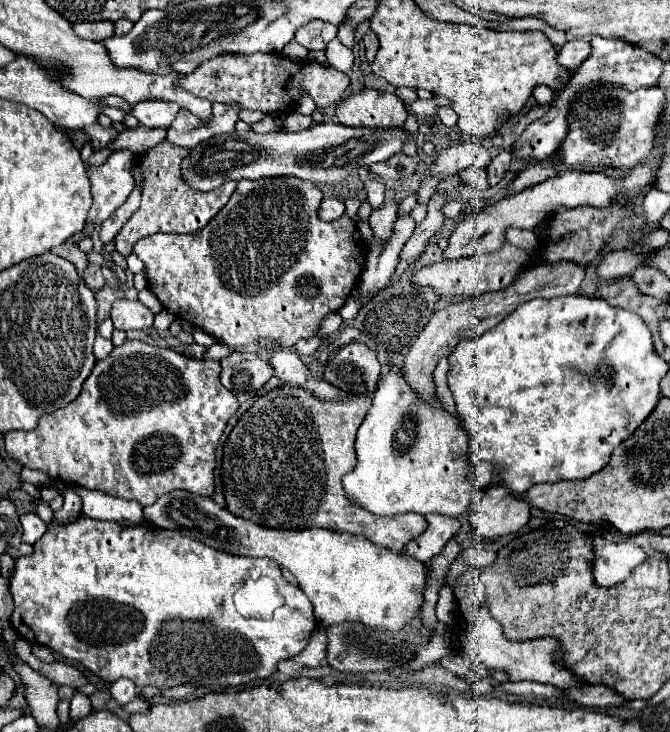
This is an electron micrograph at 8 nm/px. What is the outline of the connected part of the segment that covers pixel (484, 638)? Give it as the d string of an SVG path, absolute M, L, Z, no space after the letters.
M455 558L449 566L447 572L447 584L453 588L459 608L463 612L463 628L467 632L467 638L475 644L477 648L477 660L487 666L487 668L499 668L505 670L509 674L511 682L523 682L523 680L531 680L531 682L541 682L541 684L551 684L557 688L571 688L571 686L579 686L581 682L577 678L573 678L573 674L569 674L569 670L559 668L555 662L555 654L559 652L559 644L557 640L527 640L527 642L511 642L503 636L503 628L499 622L495 622L489 616L489 606L485 604L485 586L479 582L475 588L463 590L459 580L461 576L469 570L471 566L467 566L461 558Z

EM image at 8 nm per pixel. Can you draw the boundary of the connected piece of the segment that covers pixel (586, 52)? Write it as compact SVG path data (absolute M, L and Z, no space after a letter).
M571 40L563 48L559 48L557 60L559 60L561 66L565 66L569 70L575 70L589 56L591 56L591 42L589 40Z

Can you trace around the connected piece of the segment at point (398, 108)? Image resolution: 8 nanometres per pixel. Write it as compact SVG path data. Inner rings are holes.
M361 90L335 108L337 120L343 126L365 128L401 128L407 120L405 104L393 94L379 90Z

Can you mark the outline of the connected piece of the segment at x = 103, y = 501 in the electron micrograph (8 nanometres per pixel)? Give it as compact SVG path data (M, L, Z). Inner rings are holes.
M79 488L81 500L83 500L83 514L93 518L93 520L113 520L123 526L137 526L141 524L143 518L143 508L125 498L113 498L103 492Z

